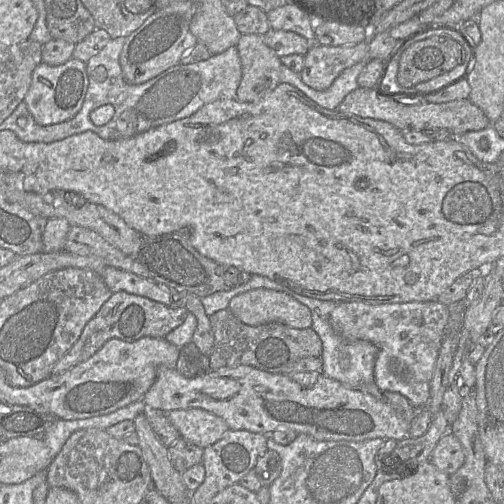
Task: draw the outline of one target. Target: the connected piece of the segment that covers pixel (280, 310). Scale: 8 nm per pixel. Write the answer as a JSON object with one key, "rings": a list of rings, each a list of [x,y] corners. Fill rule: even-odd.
{"rings":[[[254,289],[233,297],[228,309],[242,323],[259,326],[278,322],[296,329],[309,328],[312,315],[308,307],[286,293]]]}

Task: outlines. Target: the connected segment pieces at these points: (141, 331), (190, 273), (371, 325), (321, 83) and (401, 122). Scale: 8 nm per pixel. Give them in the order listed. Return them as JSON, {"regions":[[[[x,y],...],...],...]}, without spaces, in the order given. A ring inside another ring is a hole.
{"regions":[[[[121,291],[111,295],[98,313],[85,325],[71,349],[55,364],[51,375],[62,374],[92,357],[110,339],[133,342],[142,337],[164,338],[185,321],[185,307],[171,308],[149,298]]],[[[180,231],[148,236],[142,235],[141,246],[134,257],[151,273],[150,280],[163,283],[179,292],[189,292],[199,298],[226,291],[246,283],[251,274],[230,265],[222,265],[201,255]]],[[[437,300],[379,305],[363,302],[337,302],[329,316],[333,330],[343,338],[366,340],[377,346],[378,354],[374,366],[374,382],[382,391],[401,394],[416,409],[425,409],[429,401],[430,383],[448,319],[448,307]],[[414,318],[422,318],[422,323],[414,323]]],[[[368,41],[339,46],[311,43],[300,77],[312,89],[325,91],[345,69],[369,60]]],[[[358,87],[350,92],[336,109],[362,118],[372,118],[390,123],[400,131],[445,129],[451,137],[458,137],[467,131],[477,131],[491,125],[484,112],[469,99],[460,99],[446,103],[405,103],[394,96],[380,94],[373,88]]]]}

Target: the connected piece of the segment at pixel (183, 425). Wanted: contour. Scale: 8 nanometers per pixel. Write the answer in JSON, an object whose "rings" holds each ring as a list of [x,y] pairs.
{"rings":[[[200,408],[172,410],[166,414],[180,438],[202,449],[214,444],[229,431],[222,418]]]}

